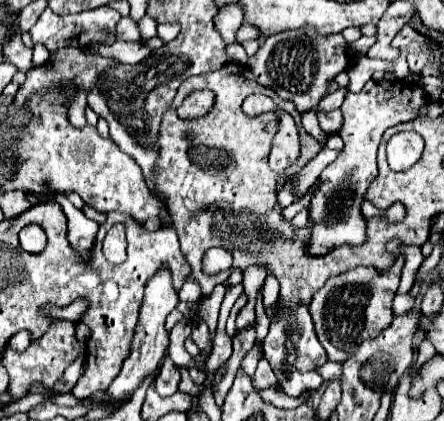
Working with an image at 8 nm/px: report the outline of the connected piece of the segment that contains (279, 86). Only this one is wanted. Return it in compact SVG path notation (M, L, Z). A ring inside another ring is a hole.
M314 26L300 30L284 30L268 36L254 56L248 58L246 66L252 70L258 84L272 88L280 98L292 100L300 114L312 110L326 94L328 82L332 82L350 64L348 42L342 34L316 34Z

